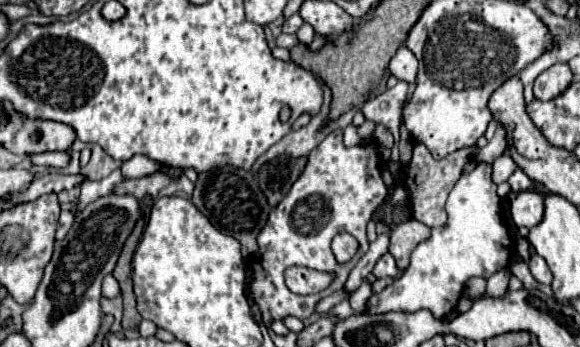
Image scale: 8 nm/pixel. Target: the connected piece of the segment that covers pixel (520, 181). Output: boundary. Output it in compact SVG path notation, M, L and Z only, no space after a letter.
M517 168L517 170L515 170L511 176L509 176L507 184L511 186L511 192L513 192L513 194L517 194L517 192L523 192L523 190L529 190L529 188L533 188L533 182L527 178L527 174L525 174L521 168Z

